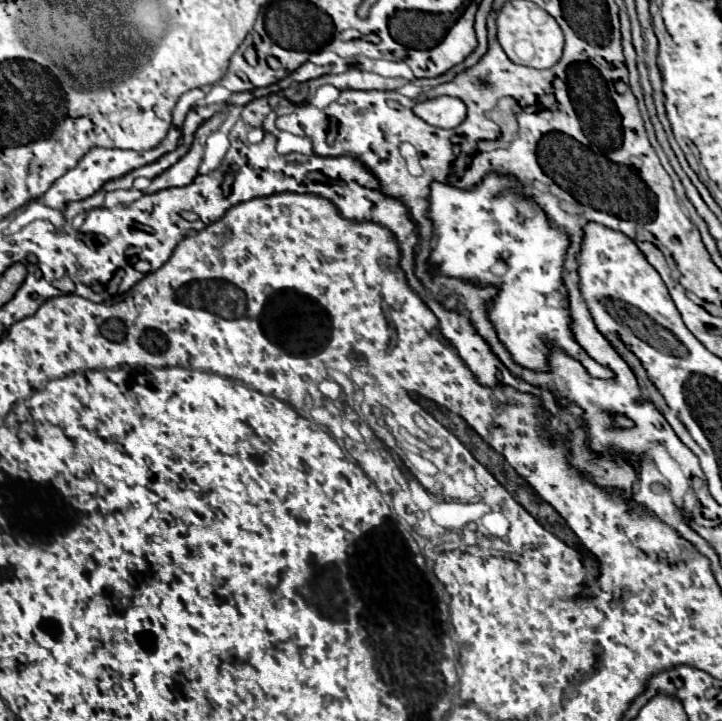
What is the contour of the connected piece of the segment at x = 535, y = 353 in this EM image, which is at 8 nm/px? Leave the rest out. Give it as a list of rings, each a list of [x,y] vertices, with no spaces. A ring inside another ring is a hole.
[[[488,172],[472,190],[460,190],[444,182],[432,182],[428,218],[434,226],[432,254],[428,260],[434,266],[434,276],[460,278],[480,288],[498,288],[496,296],[488,302],[488,320],[496,328],[498,340],[506,346],[518,366],[534,372],[550,372],[548,358],[552,354],[552,346],[556,346],[566,356],[578,360],[590,376],[606,380],[614,378],[610,368],[598,364],[582,350],[570,330],[572,316],[568,308],[568,290],[564,286],[564,258],[570,246],[570,238],[562,228],[548,220],[544,210],[532,198],[524,196],[524,188],[516,176]]]

